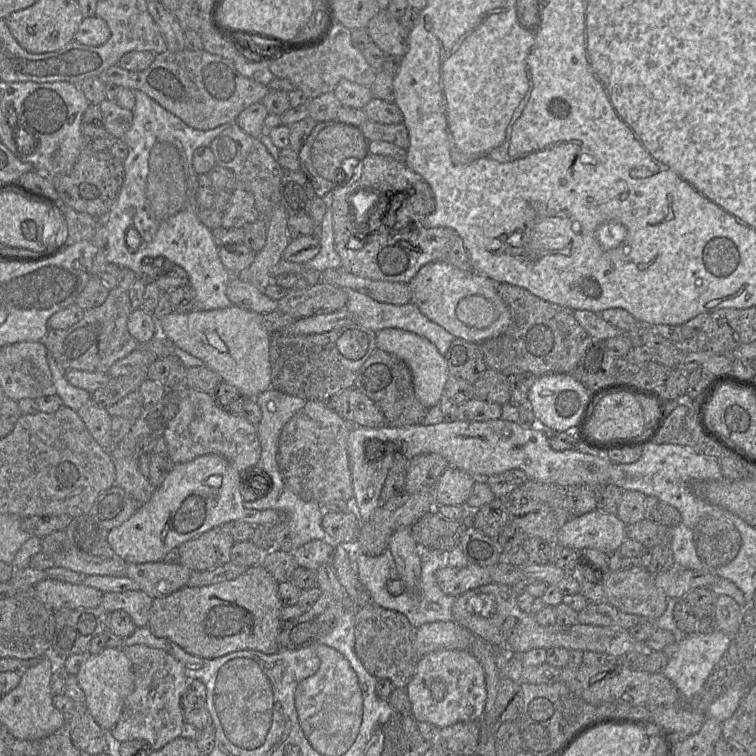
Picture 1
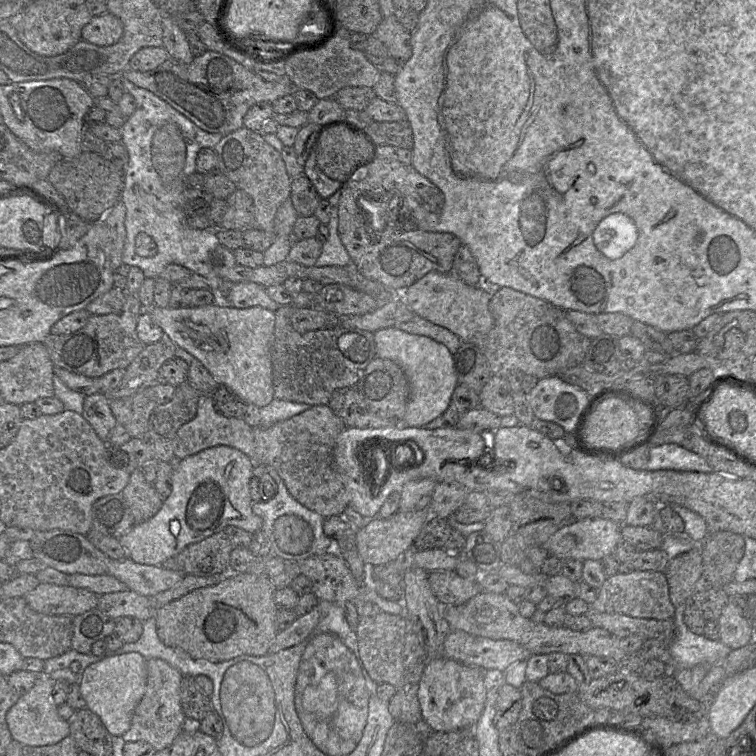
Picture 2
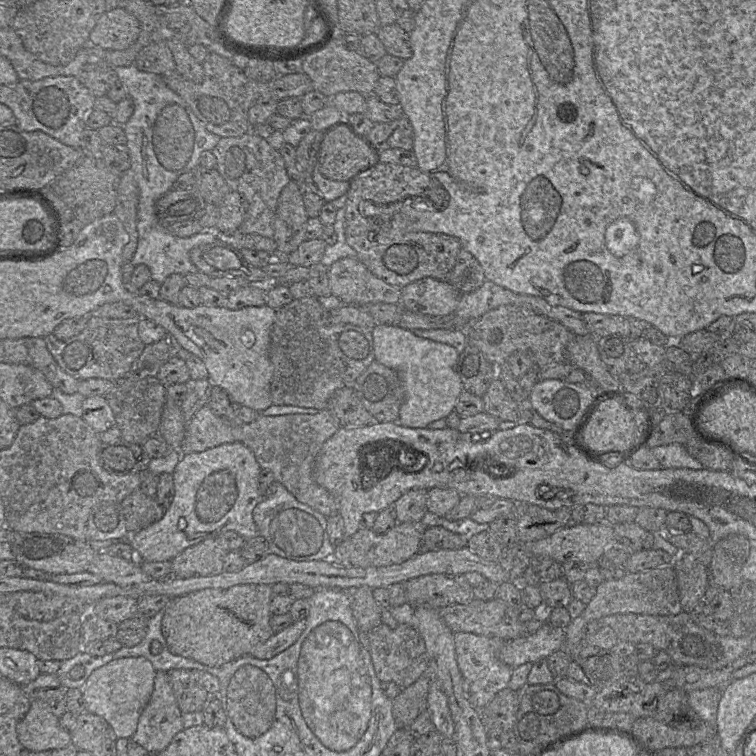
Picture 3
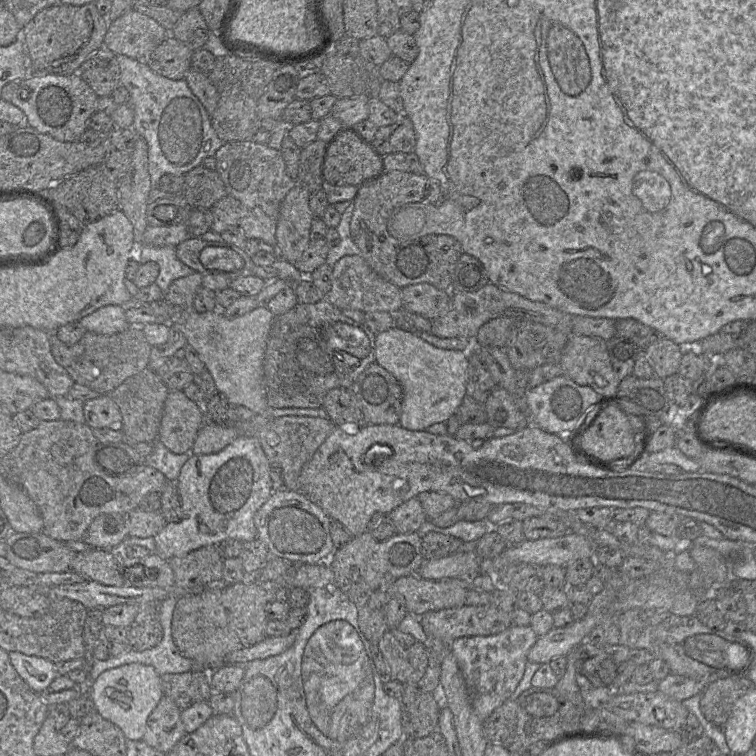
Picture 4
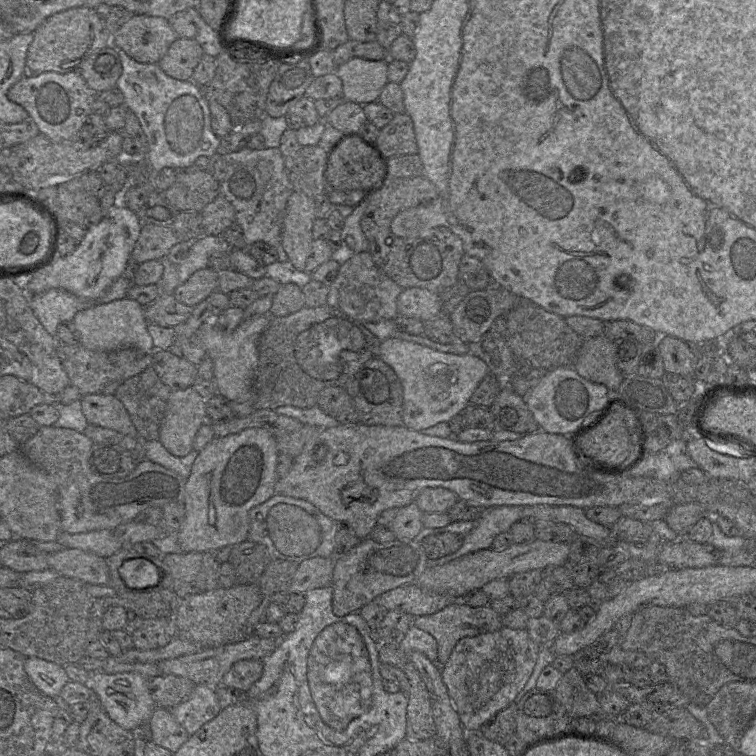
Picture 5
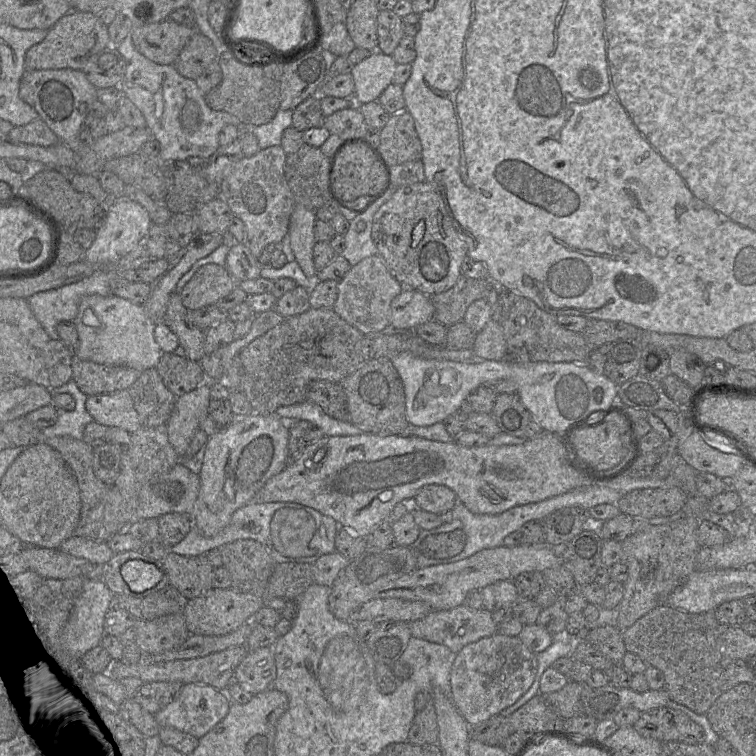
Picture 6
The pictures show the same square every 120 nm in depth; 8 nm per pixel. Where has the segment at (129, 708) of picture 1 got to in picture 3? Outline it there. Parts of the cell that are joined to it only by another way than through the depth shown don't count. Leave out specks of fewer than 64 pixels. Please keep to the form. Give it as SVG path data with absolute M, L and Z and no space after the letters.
M156 671L151 699L141 713L137 730L130 740L158 754L184 729L182 716L167 672Z

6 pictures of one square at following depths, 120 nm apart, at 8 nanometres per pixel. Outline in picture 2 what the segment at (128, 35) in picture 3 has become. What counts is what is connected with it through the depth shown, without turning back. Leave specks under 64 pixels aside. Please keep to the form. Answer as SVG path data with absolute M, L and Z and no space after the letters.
M109 12L92 16L82 28L81 40L98 47L107 47L117 43L123 35L121 21Z

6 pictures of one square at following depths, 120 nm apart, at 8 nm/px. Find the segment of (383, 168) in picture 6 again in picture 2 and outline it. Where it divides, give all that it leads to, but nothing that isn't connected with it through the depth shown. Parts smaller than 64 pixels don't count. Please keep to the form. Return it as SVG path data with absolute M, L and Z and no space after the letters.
M343 126L326 130L316 141L315 152L320 170L337 181L343 181L354 167L367 164L376 157L363 136Z

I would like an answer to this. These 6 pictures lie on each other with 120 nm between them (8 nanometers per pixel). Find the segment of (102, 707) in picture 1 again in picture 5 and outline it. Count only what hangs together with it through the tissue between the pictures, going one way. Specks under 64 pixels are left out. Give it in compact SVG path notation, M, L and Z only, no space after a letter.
M90 673L90 687L98 696L107 715L122 728L134 731L148 724L157 706L150 694L149 680L139 673Z

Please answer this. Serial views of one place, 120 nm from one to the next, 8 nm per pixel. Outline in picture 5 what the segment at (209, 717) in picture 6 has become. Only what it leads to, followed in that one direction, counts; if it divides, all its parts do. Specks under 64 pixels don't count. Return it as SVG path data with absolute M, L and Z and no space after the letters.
M196 685L191 695L171 708L170 712L191 736L204 724L213 720L221 710L216 688Z

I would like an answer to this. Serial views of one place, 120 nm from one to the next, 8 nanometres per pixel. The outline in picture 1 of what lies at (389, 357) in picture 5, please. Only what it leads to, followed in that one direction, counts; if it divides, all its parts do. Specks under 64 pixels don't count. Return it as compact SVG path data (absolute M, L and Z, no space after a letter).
M383 329L375 334L376 347L401 359L410 369L415 395L427 409L436 406L443 397L443 390L449 377L443 355L429 340L400 329Z

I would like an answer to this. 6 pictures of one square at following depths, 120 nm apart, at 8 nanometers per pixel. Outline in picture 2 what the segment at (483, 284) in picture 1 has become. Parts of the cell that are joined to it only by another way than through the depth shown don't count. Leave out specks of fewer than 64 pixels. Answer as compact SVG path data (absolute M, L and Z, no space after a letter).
M429 272L401 293L401 297L412 312L435 325L441 326L455 334L462 342L470 340L475 335L487 334L494 325L493 316L489 310L490 289L485 285L469 286L453 274Z

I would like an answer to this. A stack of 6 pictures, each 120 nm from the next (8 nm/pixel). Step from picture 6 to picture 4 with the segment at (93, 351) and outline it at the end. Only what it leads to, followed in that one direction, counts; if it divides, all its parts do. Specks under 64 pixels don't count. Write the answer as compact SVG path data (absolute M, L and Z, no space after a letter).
M106 305L81 318L80 324L86 331L110 335L130 327L125 316L125 306Z

